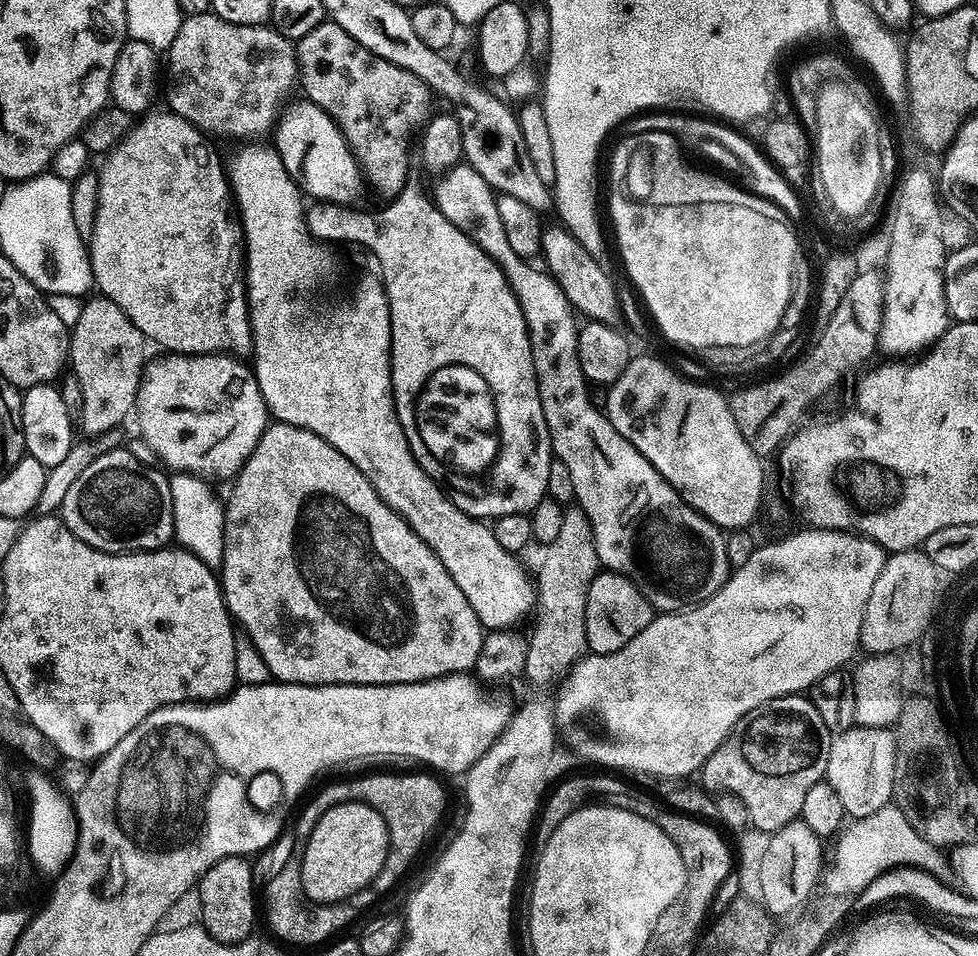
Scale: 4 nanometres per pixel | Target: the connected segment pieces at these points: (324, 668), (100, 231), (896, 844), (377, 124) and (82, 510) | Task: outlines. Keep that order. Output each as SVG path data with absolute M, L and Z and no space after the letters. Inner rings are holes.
M269 423L258 446L250 454L231 481L232 493L224 506L224 561L218 569L218 579L224 594L224 605L232 613L233 621L252 639L258 654L269 667L269 674L285 684L417 684L439 676L455 676L475 669L482 650L485 633L474 606L466 602L466 594L458 590L454 578L446 574L446 566L438 562L434 550L414 534L414 530L370 486L370 482L330 442L318 438L305 428Z
M163 110L164 112L153 111L151 114L145 115L143 118L137 119L132 125L132 129L129 130L126 135L120 139L120 143L115 148L111 149L107 153L108 157L104 160L104 165L98 168L98 175L100 181L98 182L98 214L94 218L94 230L90 233L90 239L87 241L87 250L89 256L89 262L92 264L93 278L95 280L95 287L99 289L103 295L107 296L109 300L113 302L123 310L126 314L126 318L130 318L130 322L134 322L134 326L138 326L138 330L142 330L145 341L151 342L152 340L156 344L161 344L163 351L168 354L187 354L190 356L202 356L205 354L228 354L237 357L244 358L252 351L252 324L248 320L248 298L246 295L246 276L242 271L242 229L240 222L235 211L228 212L228 204L230 208L230 185L228 182L228 174L226 171L225 161L220 161L220 156L214 149L208 148L205 133L201 132L192 121L182 118L176 115L171 110Z
M890 802L885 808L874 810L869 816L853 819L851 823L839 833L835 841L836 861L832 864L832 876L842 895L851 897L870 886L884 872L907 867L920 868L930 873L946 887L961 887L959 871L943 856L945 853L932 846L919 829L910 826L906 814L902 814L895 803Z
M331 18L314 26L314 34L306 34L306 38L295 41L294 47L298 84L299 87L304 87L303 95L322 110L326 110L326 114L330 114L330 118L346 138L367 187L369 184L381 196L381 201L396 199L396 195L410 180L408 163L414 152L412 135L415 137L424 128L434 112L432 89L426 86L426 82L422 82L422 78L418 78L418 74L410 74L410 70L402 70L402 66L386 62L386 58L378 58L370 50L363 48Z
M114 446L78 474L58 515L76 539L103 552L155 552L173 543L176 530L169 477L163 474L159 467L138 462L127 447Z

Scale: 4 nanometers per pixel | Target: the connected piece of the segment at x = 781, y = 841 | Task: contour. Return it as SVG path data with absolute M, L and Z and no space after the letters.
M795 820L773 833L760 867L760 899L763 907L784 915L793 906L805 903L813 890L822 866L822 840L804 821Z

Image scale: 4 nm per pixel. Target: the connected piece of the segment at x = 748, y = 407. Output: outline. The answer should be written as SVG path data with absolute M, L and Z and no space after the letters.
M879 271L874 273L860 273L854 278L846 296L842 298L838 310L834 311L830 318L828 327L822 338L819 338L810 347L808 353L797 362L793 368L785 370L781 376L776 376L773 380L764 380L761 384L752 384L749 388L744 388L741 392L731 393L730 403L734 422L738 422L738 430L742 430L742 438L746 438L749 446L756 451L756 455L761 458L767 458L768 455L775 453L788 440L790 436L797 431L800 419L804 416L804 411L815 402L819 396L830 391L844 374L859 366L863 360L868 360L878 348L878 337L880 334L880 323L884 313L884 285Z

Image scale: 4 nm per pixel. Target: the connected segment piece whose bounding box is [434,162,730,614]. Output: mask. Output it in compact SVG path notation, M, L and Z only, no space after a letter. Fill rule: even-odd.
M460 162L443 173L438 181L440 182L436 186L436 192L434 191L434 203L438 211L450 218L450 222L454 222L454 226L458 226L462 234L469 236L503 270L512 293L518 298L528 327L536 381L542 398L548 436L552 439L552 450L555 459L566 462L570 469L570 478L574 481L574 500L589 519L599 563L607 571L622 574L630 582L634 582L634 586L638 586L641 594L660 614L679 612L710 599L727 582L730 575L725 533L701 512L691 508L680 497L680 493L664 481L662 474L654 470L652 463L631 442L622 438L618 430L614 430L607 415L592 405L592 400L588 397L590 385L584 379L582 366L578 362L578 331L572 338L558 338L556 322L542 322L542 306L526 306L526 286L515 286L520 284L520 274L524 274L524 268L528 274L534 274L536 268L536 276L542 274L542 278L548 277L548 282L554 282L554 288L560 288L558 282L531 259L514 254L510 241L506 238L506 229L502 227L502 217L498 214L497 193L492 191L486 178L482 178L482 174L478 174L478 170L474 170L467 162Z

